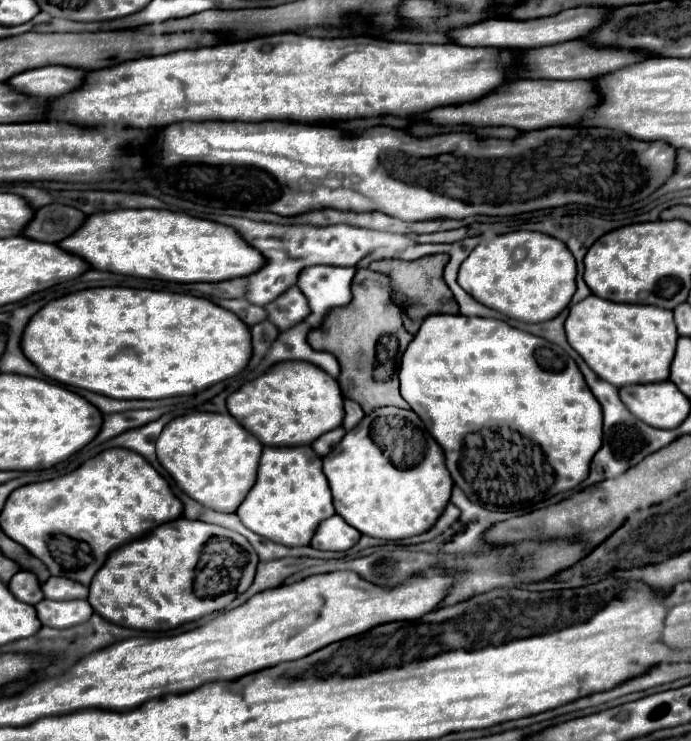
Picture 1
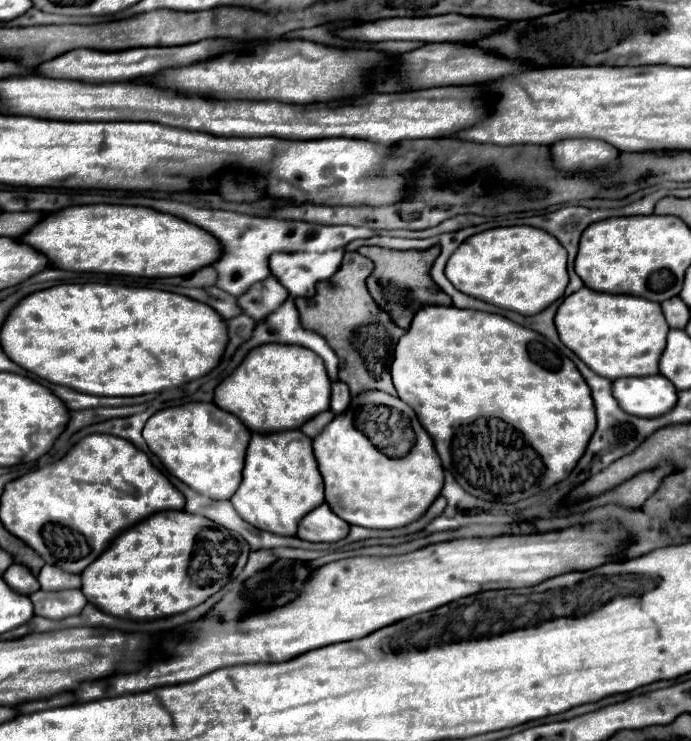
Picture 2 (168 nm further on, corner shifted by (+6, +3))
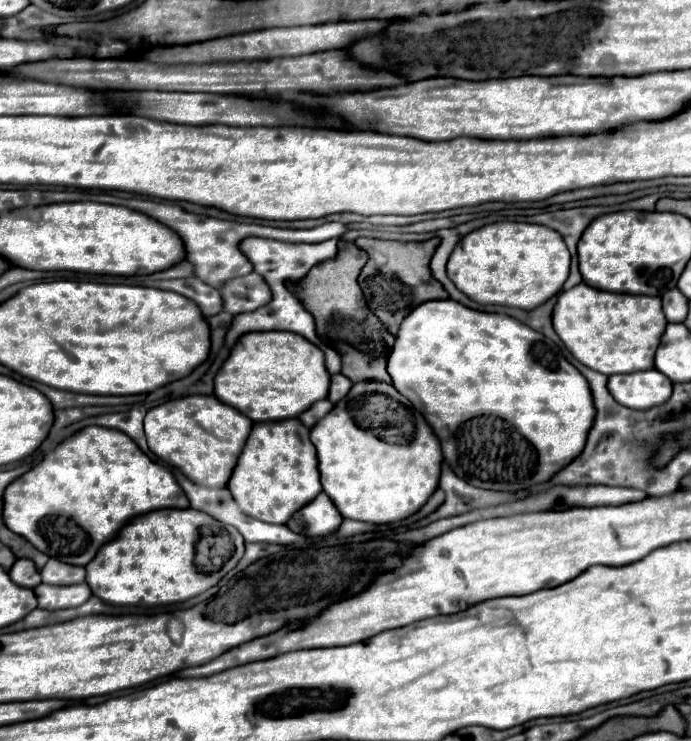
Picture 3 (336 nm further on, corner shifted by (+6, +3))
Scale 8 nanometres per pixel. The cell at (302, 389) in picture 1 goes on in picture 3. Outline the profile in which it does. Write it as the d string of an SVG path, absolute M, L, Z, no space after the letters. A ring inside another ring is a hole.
M251 332L249 336L241 336L241 340L231 350L227 362L215 376L215 396L223 404L237 408L253 422L277 422L299 418L299 414L309 410L315 402L325 400L327 394L329 372L323 362L323 352L303 336L291 332Z

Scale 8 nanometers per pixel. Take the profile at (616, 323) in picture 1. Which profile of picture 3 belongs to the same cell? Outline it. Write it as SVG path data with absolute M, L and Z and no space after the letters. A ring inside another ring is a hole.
M577 284L559 294L553 310L553 328L569 352L585 366L605 374L629 374L651 370L655 352L661 344L667 320L661 312L661 298L609 294L587 284Z

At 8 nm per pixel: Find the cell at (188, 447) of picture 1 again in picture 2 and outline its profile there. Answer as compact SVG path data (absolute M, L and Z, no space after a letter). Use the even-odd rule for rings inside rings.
M189 402L153 414L143 428L143 438L169 474L213 500L229 500L241 482L251 432L237 416L217 408L213 402Z

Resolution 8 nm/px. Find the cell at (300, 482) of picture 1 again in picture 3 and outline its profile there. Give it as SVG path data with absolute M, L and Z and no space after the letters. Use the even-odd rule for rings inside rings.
M299 420L255 424L227 484L237 506L261 522L287 524L289 518L323 490L309 430Z

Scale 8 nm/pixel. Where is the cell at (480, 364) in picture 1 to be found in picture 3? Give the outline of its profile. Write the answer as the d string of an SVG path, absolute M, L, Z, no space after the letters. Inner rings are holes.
M431 300L421 306L417 306L401 324L395 346L387 360L387 372L393 378L393 386L397 392L401 392L429 422L435 436L441 440L443 458L453 468L453 472L469 482L471 486L485 488L485 490L499 490L499 492L517 492L527 490L535 484L543 484L551 480L565 464L575 460L581 454L581 448L585 446L589 428L593 426L593 398L589 392L589 384L581 372L565 360L559 346L545 338L541 332L531 330L529 326L521 324L519 320L507 316L507 314L489 314L489 312L477 312L471 308L465 308L463 304L457 304L455 300Z

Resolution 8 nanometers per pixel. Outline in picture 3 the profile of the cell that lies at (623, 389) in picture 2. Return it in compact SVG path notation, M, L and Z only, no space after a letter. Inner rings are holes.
M645 370L633 374L615 374L609 378L607 388L621 406L631 410L649 410L669 400L673 384L661 372Z

